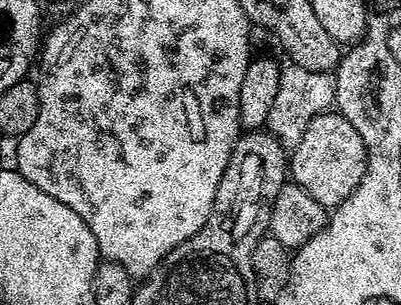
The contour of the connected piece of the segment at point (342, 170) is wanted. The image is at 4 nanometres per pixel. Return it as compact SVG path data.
M326 112L315 116L311 124L307 124L307 132L303 132L303 140L292 147L288 159L288 169L292 181L304 188L307 196L320 206L332 208L339 205L363 180L367 161L367 138L351 120L347 120L340 112Z

